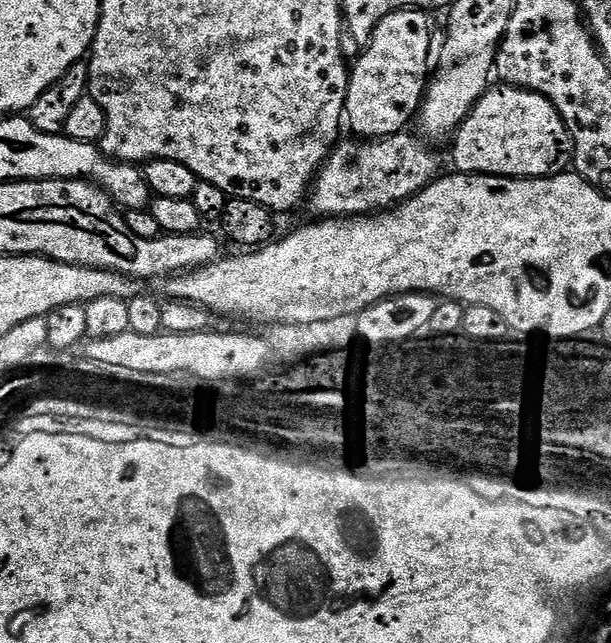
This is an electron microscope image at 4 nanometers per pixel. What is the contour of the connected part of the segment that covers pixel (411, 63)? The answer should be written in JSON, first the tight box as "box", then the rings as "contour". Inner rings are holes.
{"box":[344,8,434,138],"contour":[[[407,8],[401,12],[395,12],[394,14],[386,14],[386,18],[382,18],[382,22],[378,22],[378,26],[374,30],[374,34],[368,39],[366,47],[363,49],[364,52],[360,57],[357,58],[356,64],[351,65],[350,75],[348,78],[348,100],[344,104],[344,111],[346,113],[346,124],[353,128],[355,135],[360,138],[379,138],[382,136],[394,136],[397,132],[403,132],[409,126],[408,123],[413,123],[414,117],[420,111],[420,105],[424,102],[424,94],[430,83],[430,64],[428,68],[428,55],[433,55],[434,44],[432,48],[432,24],[430,21],[429,13],[419,11],[414,8]]]}

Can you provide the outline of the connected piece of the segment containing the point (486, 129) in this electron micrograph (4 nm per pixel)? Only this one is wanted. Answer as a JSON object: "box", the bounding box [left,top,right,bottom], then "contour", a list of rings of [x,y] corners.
{"box":[452,83,572,180],"contour":[[[501,83],[500,88],[489,87],[484,97],[472,107],[472,113],[465,118],[460,127],[454,133],[456,141],[452,144],[452,160],[456,163],[455,171],[460,174],[471,174],[473,176],[511,176],[526,180],[539,180],[541,176],[559,176],[561,172],[569,171],[572,164],[572,139],[568,133],[568,127],[564,119],[558,114],[556,107],[551,104],[542,94],[531,92],[525,88],[515,88],[512,84]]]}

